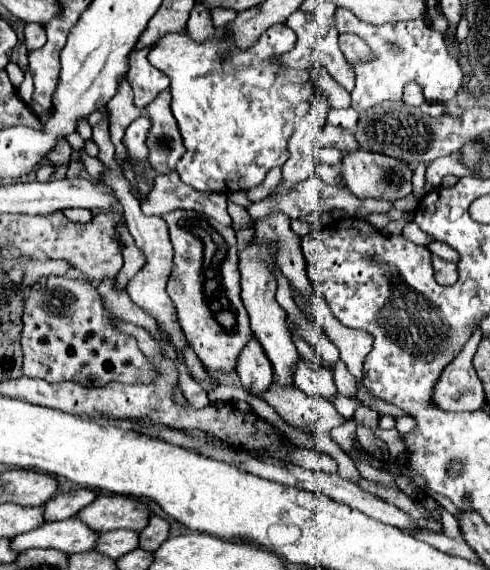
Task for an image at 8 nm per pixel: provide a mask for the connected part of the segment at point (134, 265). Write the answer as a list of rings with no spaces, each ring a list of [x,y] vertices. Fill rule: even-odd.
[[[117,224],[117,232],[119,232],[119,242],[123,242],[121,254],[123,254],[125,264],[123,264],[123,268],[121,268],[121,272],[119,272],[117,280],[115,280],[115,288],[123,290],[129,284],[129,280],[147,264],[147,258],[135,246],[135,242],[131,240],[131,234],[129,234],[129,230],[127,230],[125,224]]]

